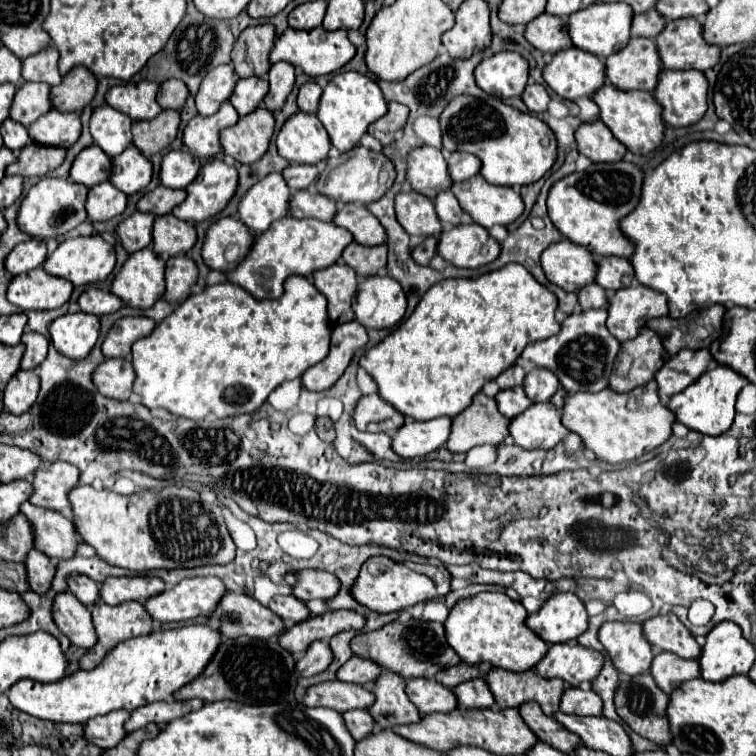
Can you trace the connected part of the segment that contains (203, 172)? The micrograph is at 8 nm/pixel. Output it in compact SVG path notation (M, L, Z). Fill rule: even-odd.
M210 159L200 167L196 179L186 187L186 199L172 211L178 219L198 223L218 215L232 199L238 173L222 159Z

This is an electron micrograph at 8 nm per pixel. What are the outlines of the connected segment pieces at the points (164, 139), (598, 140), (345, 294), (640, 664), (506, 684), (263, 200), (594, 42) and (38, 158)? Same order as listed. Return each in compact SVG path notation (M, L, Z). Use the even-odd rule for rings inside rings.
M164 109L152 121L134 121L132 123L132 135L134 135L132 143L146 157L150 157L166 149L174 141L178 133L178 125L180 125L180 113L172 109Z
M602 121L582 123L576 129L574 139L578 143L578 151L594 163L620 161L626 153L626 147L610 133Z
M338 261L332 267L316 271L312 283L328 299L328 315L334 325L354 319L350 303L358 287L358 277L352 267Z
M632 621L604 623L598 637L606 647L608 655L612 657L614 667L620 673L634 677L650 671L654 653L652 653L652 645L644 637L640 623L632 623Z
M492 669L486 677L496 703L506 707L520 707L522 703L536 701L542 711L552 717L560 707L560 697L564 693L564 681L560 679L544 679L534 671L514 673L504 669Z
M268 173L252 185L238 203L238 219L254 233L264 233L272 221L288 215L290 189L280 173Z
M596 1L596 5L590 5L588 9L580 9L578 13L572 13L572 17L568 17L568 33L570 33L572 45L578 49L584 49L596 57L606 59L608 55L624 49L624 45L628 43L632 15L634 13L632 13L630 5Z
M28 143L18 159L8 165L6 175L22 175L22 177L44 177L50 171L54 171L58 165L62 165L66 151L54 149L48 145L36 145Z

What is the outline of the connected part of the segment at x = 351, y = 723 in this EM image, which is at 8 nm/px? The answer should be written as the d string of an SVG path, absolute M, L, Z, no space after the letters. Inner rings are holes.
M352 709L350 713L344 713L342 717L344 717L346 727L352 733L352 737L356 737L356 741L362 741L364 737L368 737L374 731L372 715L364 709Z

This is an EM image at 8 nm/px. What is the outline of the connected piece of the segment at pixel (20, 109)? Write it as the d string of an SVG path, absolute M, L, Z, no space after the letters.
M24 83L14 95L12 109L10 109L10 119L28 127L40 115L44 115L50 107L52 107L50 105L50 85Z

